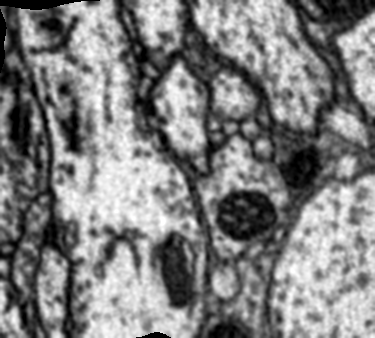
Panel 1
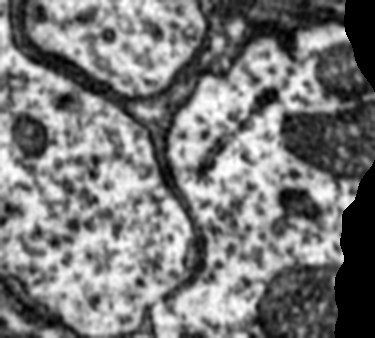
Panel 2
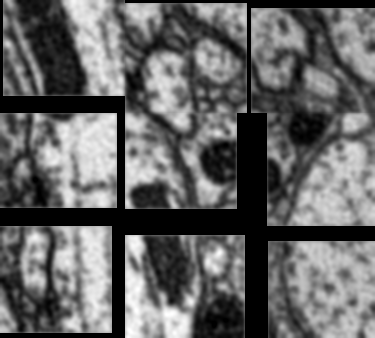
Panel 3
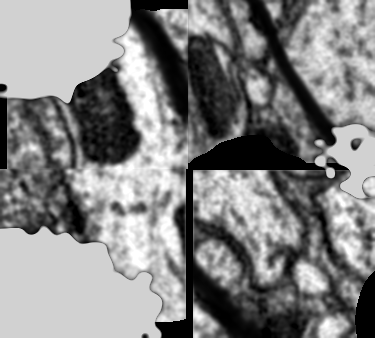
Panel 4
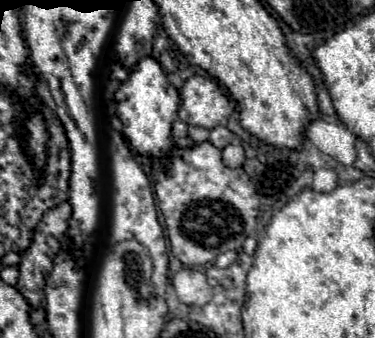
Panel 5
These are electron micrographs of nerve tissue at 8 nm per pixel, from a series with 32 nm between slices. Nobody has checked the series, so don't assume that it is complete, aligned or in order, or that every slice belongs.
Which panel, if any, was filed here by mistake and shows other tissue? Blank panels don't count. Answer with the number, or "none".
2

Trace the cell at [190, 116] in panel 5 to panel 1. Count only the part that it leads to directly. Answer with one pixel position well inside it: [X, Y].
[233, 98]

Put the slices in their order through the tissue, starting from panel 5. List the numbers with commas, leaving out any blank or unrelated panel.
5, 1, 3, 4

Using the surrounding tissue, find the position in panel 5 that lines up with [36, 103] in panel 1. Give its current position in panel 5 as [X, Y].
[55, 114]

